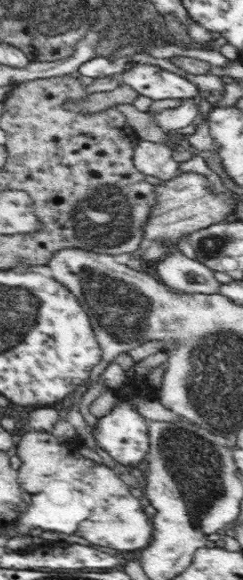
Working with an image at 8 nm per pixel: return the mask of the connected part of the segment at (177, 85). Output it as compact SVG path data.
M137 64L130 71L121 73L118 78L121 83L134 88L138 94L149 96L153 100L183 100L199 95L199 87L187 78L155 65Z

